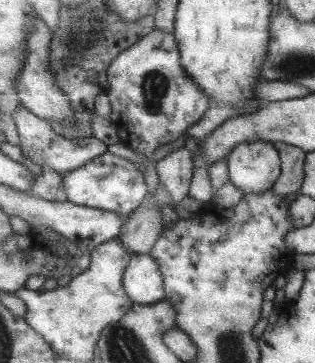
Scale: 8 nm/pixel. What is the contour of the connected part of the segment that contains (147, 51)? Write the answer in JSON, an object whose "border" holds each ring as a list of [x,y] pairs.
{"border":[[[154,28],[144,39],[134,43],[128,50],[122,51],[107,69],[109,90],[107,91],[112,114],[110,122],[117,129],[119,141],[147,158],[152,157],[156,149],[176,141],[178,137],[186,136],[186,129],[198,123],[210,107],[209,97],[199,88],[197,83],[184,71],[180,65],[180,50],[178,50],[175,35]]]}

